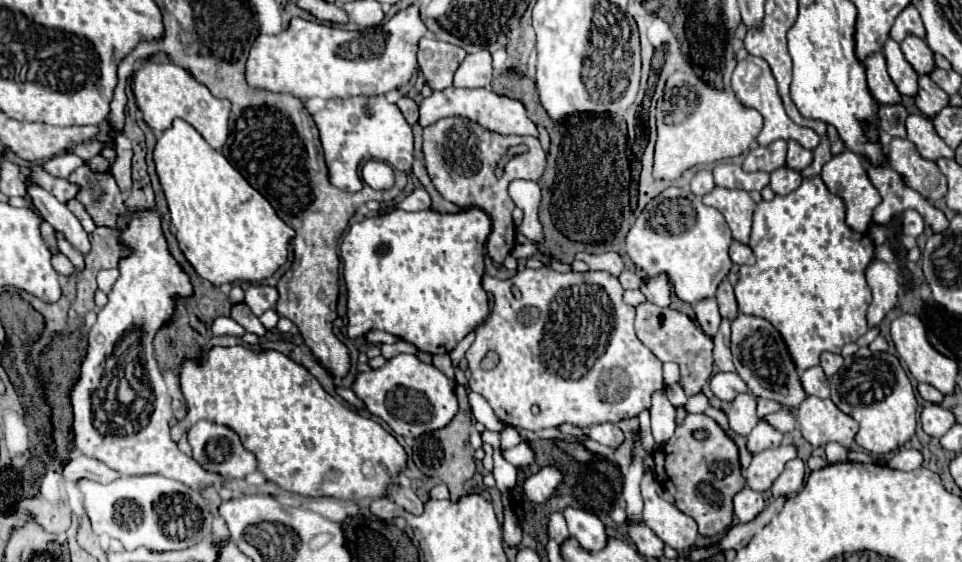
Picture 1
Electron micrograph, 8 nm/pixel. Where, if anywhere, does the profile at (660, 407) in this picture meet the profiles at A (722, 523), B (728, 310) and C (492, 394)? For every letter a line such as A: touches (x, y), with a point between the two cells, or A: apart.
A: touches (670, 438)
B: apart
C: touches (651, 396)

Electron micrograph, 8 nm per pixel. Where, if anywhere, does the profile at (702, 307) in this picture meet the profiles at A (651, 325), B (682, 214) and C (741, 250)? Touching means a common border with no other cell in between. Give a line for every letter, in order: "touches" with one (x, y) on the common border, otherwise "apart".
A: touches (702, 329)
B: touches (704, 299)
C: apart

